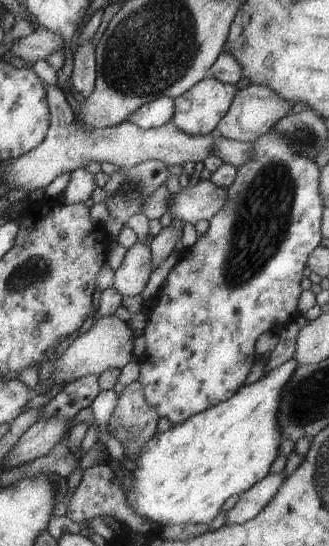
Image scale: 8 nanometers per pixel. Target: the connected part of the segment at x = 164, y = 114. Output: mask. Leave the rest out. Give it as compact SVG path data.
M161 97L136 108L126 121L143 130L159 128L173 118L173 98Z

